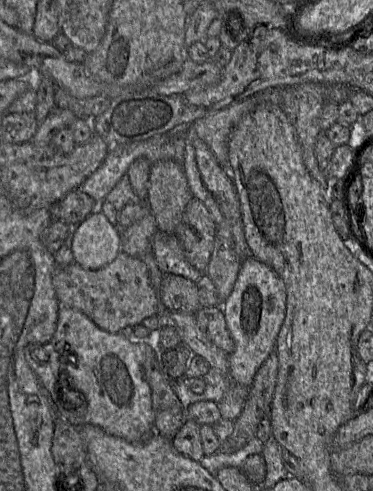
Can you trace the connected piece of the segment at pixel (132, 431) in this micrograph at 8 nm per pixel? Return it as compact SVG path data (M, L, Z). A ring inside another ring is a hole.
M61 305L58 311L58 319L55 333L51 340L45 344L28 344L24 348L26 361L30 368L38 377L41 385L50 393L55 409L55 417L57 410L63 410L75 416L83 416L84 424L91 424L102 428L106 433L125 439L131 443L141 443L145 441L154 430L154 411L152 408L151 388L144 377L144 362L147 358L153 358L155 345L151 341L130 341L124 335L119 333L109 333L99 328L88 316L78 309Z

